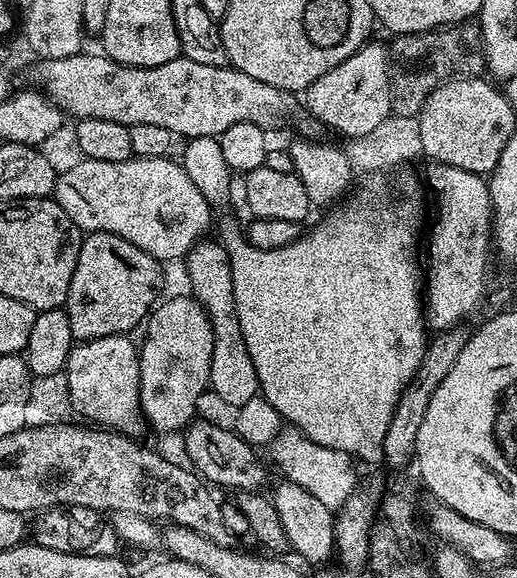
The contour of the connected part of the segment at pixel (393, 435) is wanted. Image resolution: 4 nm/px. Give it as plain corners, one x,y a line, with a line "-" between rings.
460,324
451,330
444,330
436,333
428,341
427,351
421,362
421,368
413,376
403,389
403,394
399,398
397,408
393,412
393,420
389,420
389,428
383,434
382,457
387,457
387,462
391,466
403,466
410,463
415,457
415,445
417,444
417,431
425,421
425,411
429,409
429,400
433,400
433,392
437,392
437,387
441,385
441,380
449,376
453,369
453,363
457,361
457,356
461,356
461,348
470,340
472,331
466,330
466,325

